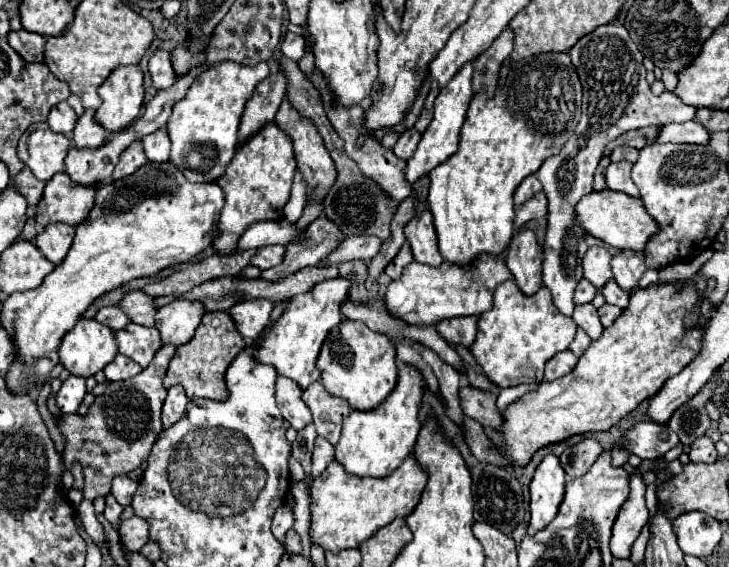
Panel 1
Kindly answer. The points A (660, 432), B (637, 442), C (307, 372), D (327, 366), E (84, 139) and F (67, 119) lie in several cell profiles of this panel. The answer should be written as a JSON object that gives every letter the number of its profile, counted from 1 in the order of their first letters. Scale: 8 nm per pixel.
{"A":1,"B":1,"C":2,"D":3,"E":4,"F":5}

